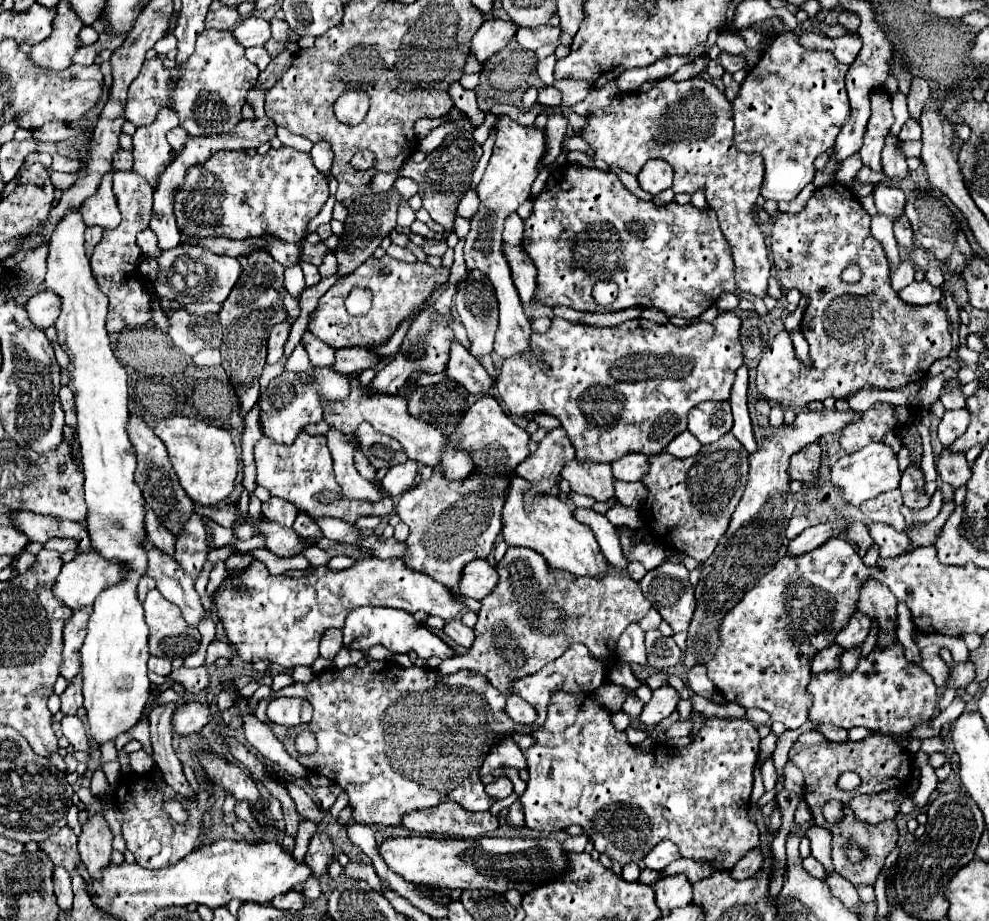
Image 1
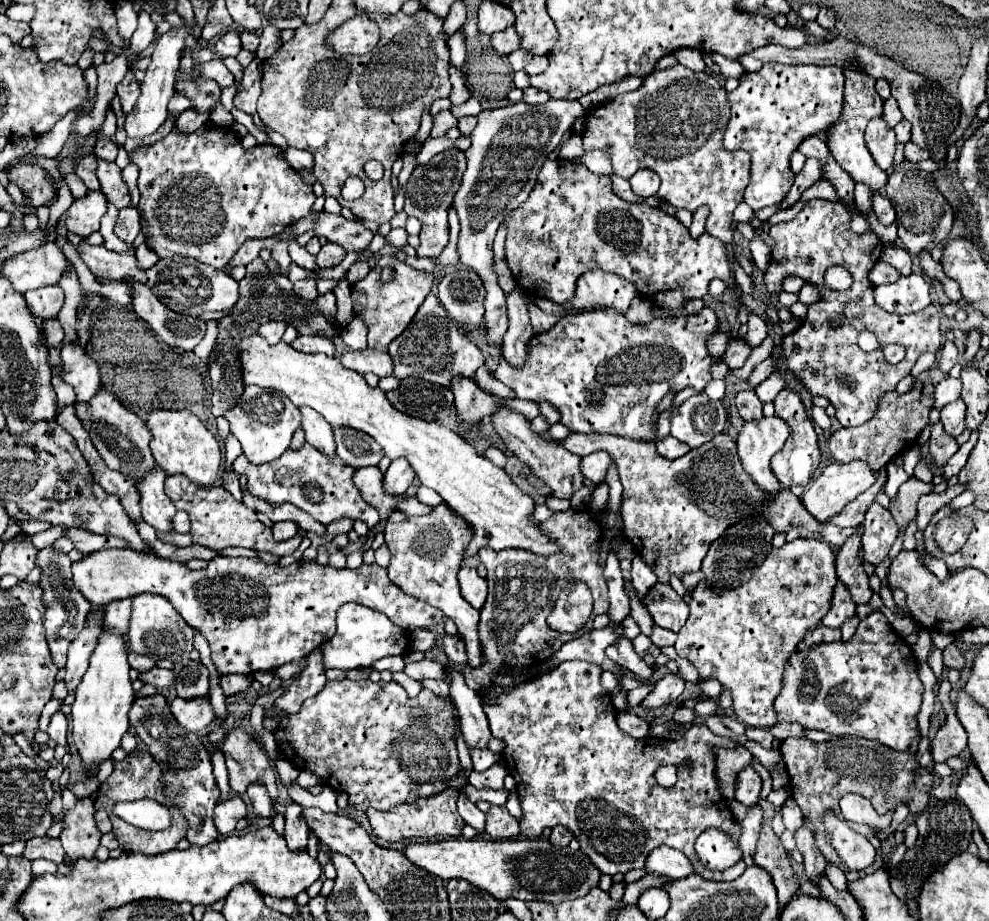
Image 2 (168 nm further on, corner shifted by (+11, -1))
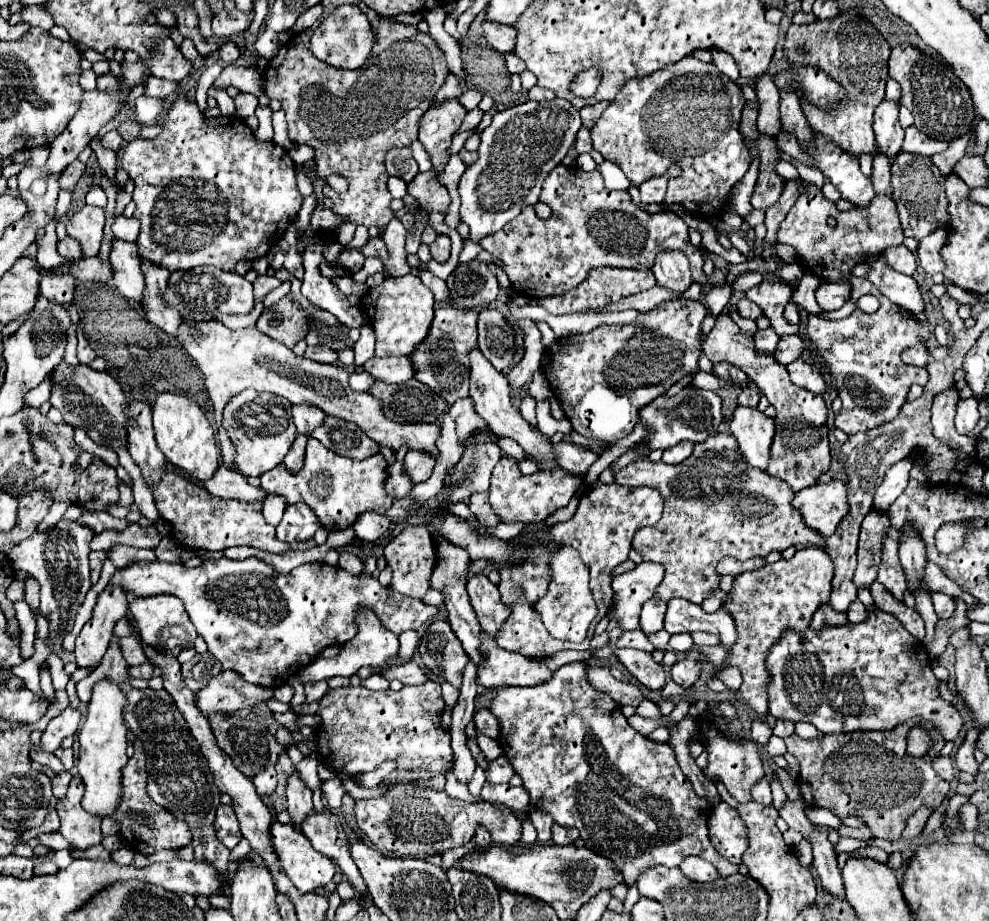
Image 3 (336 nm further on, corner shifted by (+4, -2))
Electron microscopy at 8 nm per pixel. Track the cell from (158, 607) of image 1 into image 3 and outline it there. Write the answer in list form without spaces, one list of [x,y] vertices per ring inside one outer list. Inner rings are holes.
[[[155,595],[155,597],[137,597],[131,605],[129,611],[135,619],[135,625],[139,629],[141,639],[155,647],[161,653],[171,653],[171,655],[179,655],[183,649],[193,647],[195,639],[197,639],[197,631],[189,621],[189,615],[183,607],[183,601],[177,599],[175,595]]]

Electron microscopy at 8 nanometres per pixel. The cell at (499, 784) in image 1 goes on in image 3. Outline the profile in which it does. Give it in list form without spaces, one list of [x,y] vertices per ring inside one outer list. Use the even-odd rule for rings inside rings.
[[[499,755],[495,761],[489,763],[489,771],[485,773],[489,783],[509,783],[509,779],[515,775],[515,769],[511,761],[507,761],[505,755]]]

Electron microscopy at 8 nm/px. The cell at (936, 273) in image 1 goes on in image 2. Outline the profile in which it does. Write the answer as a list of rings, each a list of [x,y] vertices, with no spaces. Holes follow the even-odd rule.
[[[922,252],[918,258],[920,258],[920,266],[924,270],[924,276],[928,276],[928,278],[940,278],[940,276],[944,276],[942,266],[938,262],[934,262],[928,252]]]

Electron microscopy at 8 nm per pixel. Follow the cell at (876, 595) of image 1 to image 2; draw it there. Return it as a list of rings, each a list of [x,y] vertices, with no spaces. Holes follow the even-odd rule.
[[[860,532],[852,534],[844,542],[844,546],[838,550],[836,572],[838,572],[840,582],[848,588],[852,602],[854,604],[868,604],[874,592],[868,586],[868,574],[864,572],[864,568],[858,560],[858,550],[860,550]]]

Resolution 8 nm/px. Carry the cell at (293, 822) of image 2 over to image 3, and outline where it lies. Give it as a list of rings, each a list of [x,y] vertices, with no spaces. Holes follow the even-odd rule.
[[[299,771],[287,777],[287,811],[293,819],[293,825],[299,825],[305,819],[305,815],[313,809],[311,795],[313,791],[305,785]]]

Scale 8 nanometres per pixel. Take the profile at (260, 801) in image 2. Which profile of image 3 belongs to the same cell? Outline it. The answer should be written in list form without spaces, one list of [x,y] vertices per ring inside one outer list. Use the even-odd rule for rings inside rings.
[[[275,767],[271,769],[263,769],[263,773],[257,773],[253,777],[253,785],[257,787],[259,795],[271,795],[277,787],[277,775],[275,775]]]

